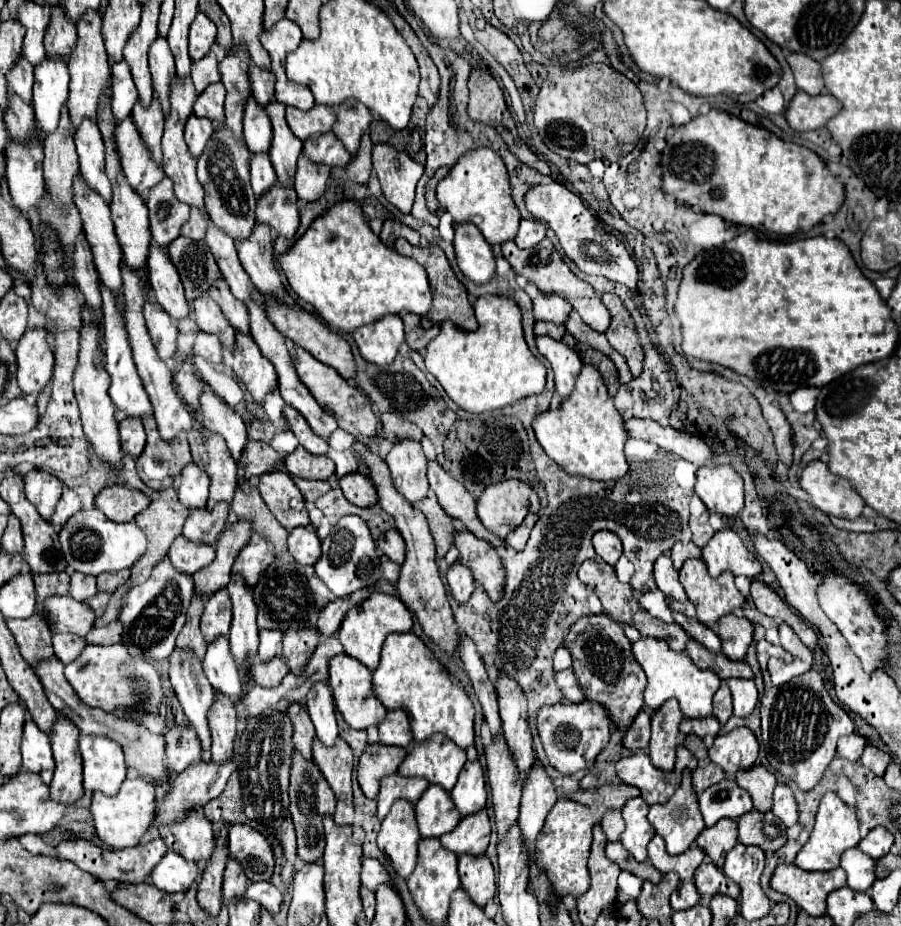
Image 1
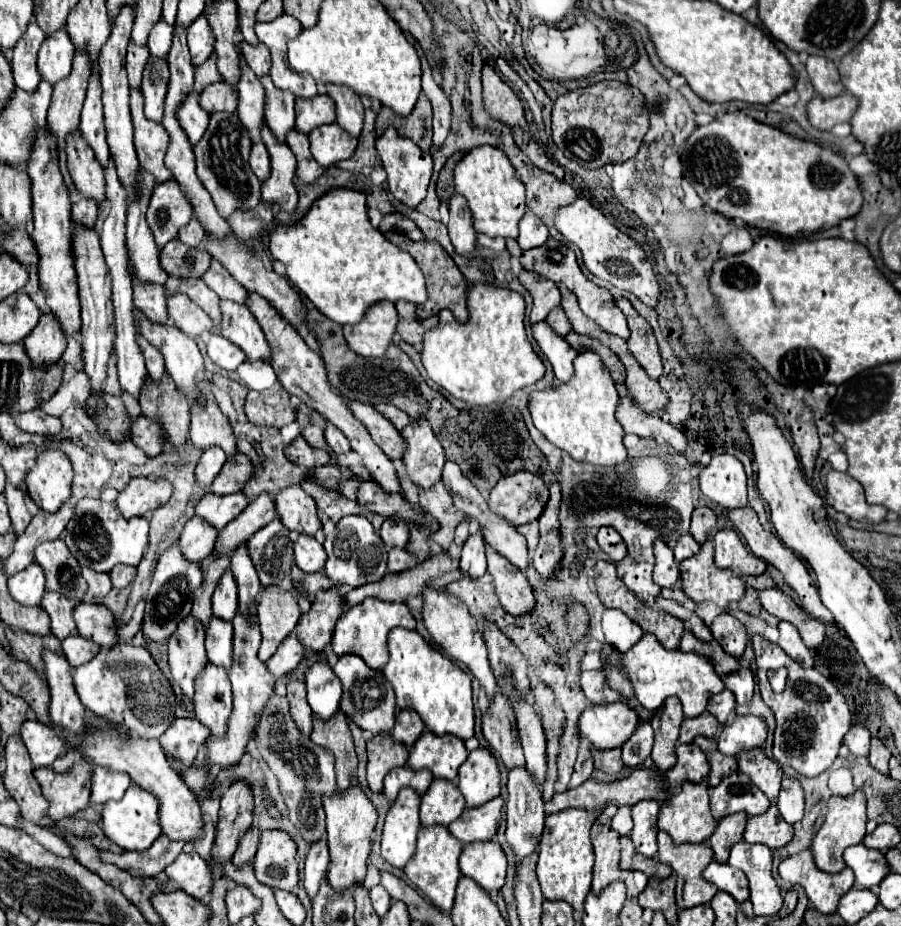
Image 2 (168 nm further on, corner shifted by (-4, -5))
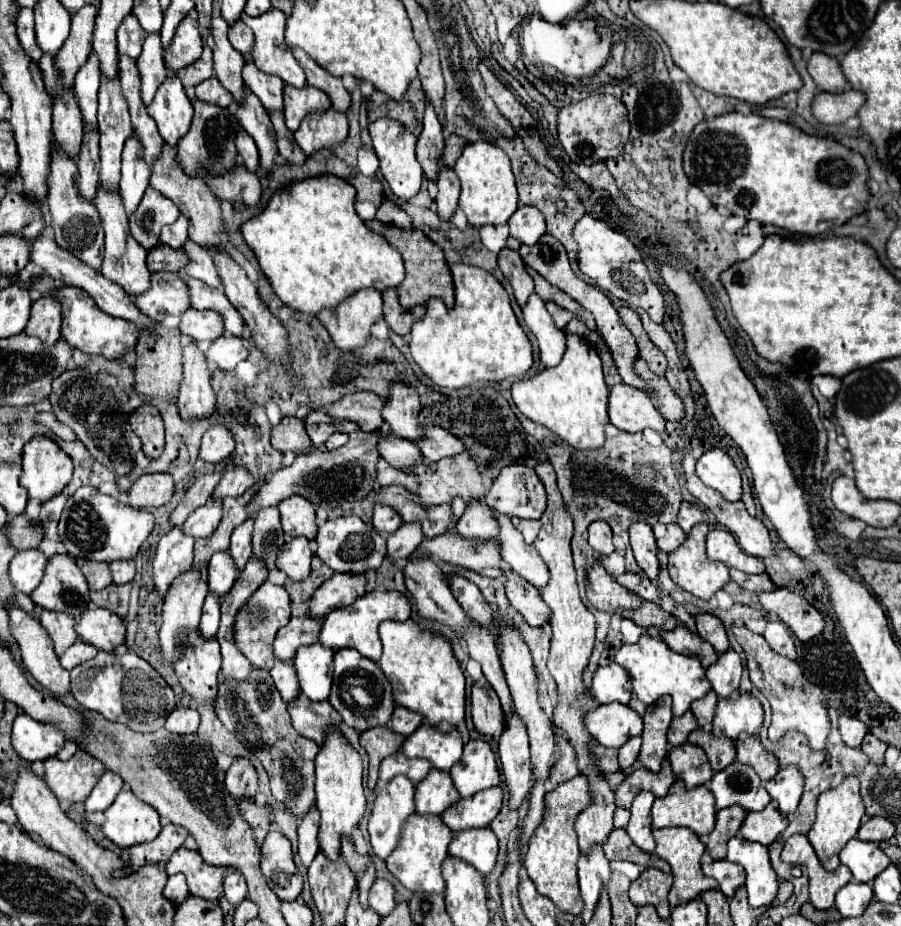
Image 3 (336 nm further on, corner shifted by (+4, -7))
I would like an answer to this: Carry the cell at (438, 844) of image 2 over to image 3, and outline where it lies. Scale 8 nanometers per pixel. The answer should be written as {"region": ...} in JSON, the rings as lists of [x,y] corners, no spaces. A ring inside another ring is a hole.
{"region":[[[413,814],[403,824],[403,838],[395,852],[387,858],[387,868],[411,892],[445,894],[445,880],[441,868],[447,858],[447,846],[451,840],[453,834],[451,830],[447,830],[447,826],[443,826],[441,818],[423,818],[421,814]]]}

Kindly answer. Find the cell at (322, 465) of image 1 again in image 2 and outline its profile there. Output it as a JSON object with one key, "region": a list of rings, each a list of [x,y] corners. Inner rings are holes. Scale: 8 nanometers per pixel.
{"region":[[[297,436],[291,444],[285,446],[285,456],[303,468],[315,468],[319,464],[329,464],[329,454],[321,448],[311,448],[303,436]]]}

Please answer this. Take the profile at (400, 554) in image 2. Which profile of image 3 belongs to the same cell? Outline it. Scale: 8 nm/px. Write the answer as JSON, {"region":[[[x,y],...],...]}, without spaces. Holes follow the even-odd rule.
{"region":[[[417,522],[401,524],[401,528],[387,538],[387,558],[391,562],[405,562],[411,558],[411,554],[421,542],[423,542],[423,532]]]}

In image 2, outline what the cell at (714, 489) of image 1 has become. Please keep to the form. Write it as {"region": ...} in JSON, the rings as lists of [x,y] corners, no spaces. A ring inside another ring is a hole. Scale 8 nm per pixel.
{"region":[[[731,454],[713,456],[701,470],[701,492],[723,508],[747,506],[747,476],[743,464]]]}

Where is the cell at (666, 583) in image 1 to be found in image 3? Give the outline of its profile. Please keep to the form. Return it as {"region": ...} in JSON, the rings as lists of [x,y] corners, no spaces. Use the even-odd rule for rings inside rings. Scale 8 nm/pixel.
{"region":[[[637,522],[635,526],[631,526],[629,536],[639,568],[647,574],[651,582],[655,582],[655,578],[659,576],[659,560],[657,560],[657,542],[651,526],[647,526],[645,522]]]}

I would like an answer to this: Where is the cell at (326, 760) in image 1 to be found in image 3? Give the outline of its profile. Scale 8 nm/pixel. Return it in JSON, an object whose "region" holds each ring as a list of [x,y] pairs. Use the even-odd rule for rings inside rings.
{"region":[[[299,694],[299,702],[295,702],[295,706],[289,706],[293,728],[319,746],[325,744],[327,730],[331,730],[331,726],[335,724],[331,712],[333,706],[329,702],[311,702],[303,698],[303,694]]]}

